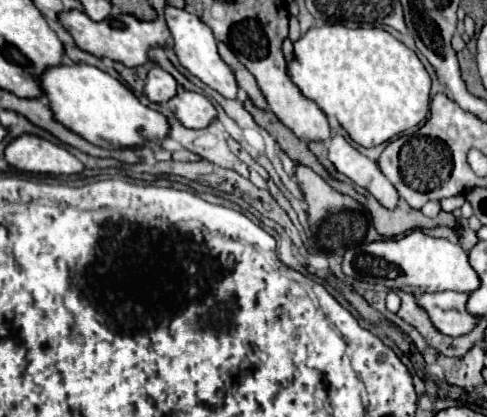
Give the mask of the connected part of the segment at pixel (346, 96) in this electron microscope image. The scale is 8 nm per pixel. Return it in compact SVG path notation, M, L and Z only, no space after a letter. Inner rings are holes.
M324 24L310 28L294 42L294 60L288 62L288 76L300 92L318 104L318 108L334 116L350 138L360 146L378 146L414 126L428 114L430 76L418 56L386 30L370 24Z

